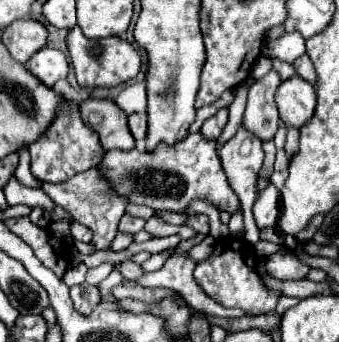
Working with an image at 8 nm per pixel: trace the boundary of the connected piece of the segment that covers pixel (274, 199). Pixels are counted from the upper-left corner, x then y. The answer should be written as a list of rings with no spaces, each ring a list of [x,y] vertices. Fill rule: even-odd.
[[[274,185],[260,191],[256,203],[254,203],[254,219],[258,227],[272,227],[276,225],[280,215],[280,193]]]

